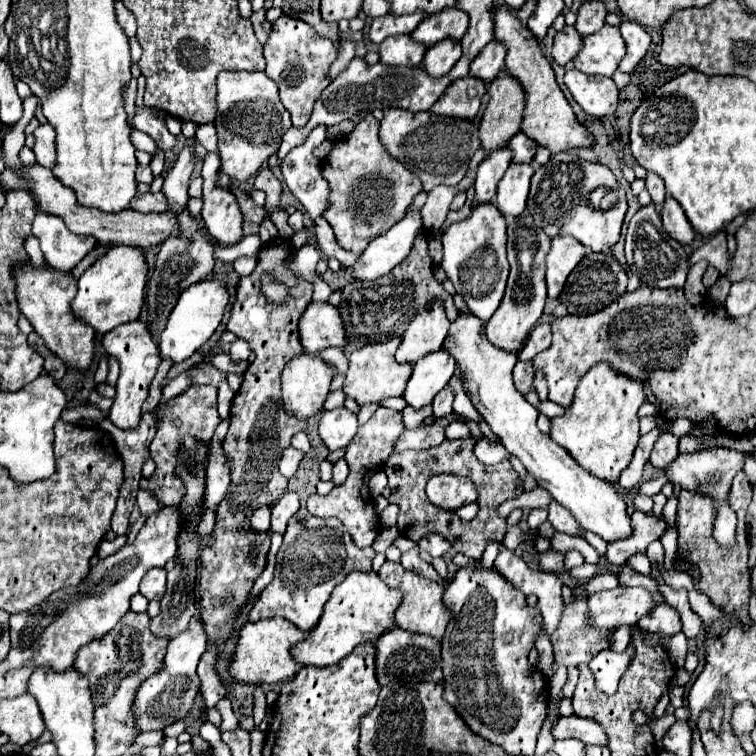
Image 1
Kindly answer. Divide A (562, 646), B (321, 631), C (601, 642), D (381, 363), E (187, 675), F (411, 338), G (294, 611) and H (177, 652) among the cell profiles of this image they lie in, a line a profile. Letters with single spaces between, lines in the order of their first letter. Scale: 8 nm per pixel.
A C
B
D
E H
F
G

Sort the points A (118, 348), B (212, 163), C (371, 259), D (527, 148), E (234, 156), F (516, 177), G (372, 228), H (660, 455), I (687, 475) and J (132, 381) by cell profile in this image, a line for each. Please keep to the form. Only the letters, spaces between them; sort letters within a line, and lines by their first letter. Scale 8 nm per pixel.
A J
B
C
D
E
F
G
H
I

